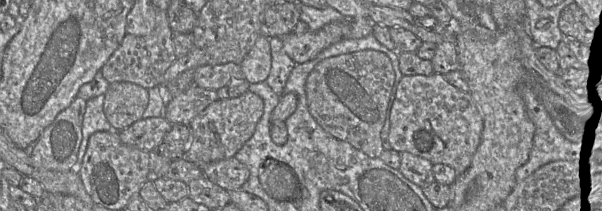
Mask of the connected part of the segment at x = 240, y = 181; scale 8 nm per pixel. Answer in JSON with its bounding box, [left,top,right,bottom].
[199,156,250,192]

